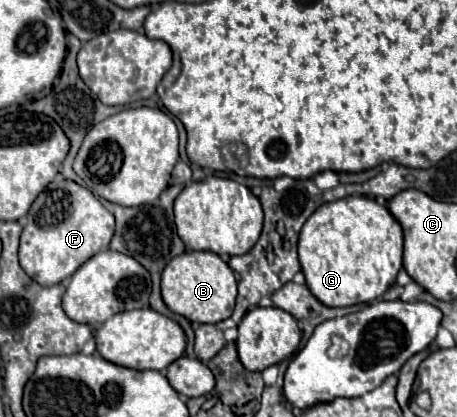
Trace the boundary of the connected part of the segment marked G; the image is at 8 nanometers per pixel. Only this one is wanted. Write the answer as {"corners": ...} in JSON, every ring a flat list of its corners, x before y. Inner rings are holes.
{"corners":[[346,196,340,198,336,202,328,202,322,204,302,226,300,232,300,240,298,240,298,258,300,258,300,266,302,266,302,274,306,276,306,286,308,290,326,306,354,306,354,304,364,304,364,302,372,302,376,298,380,298,394,282,396,282,396,274,402,268,402,228,396,222,396,218,388,212,386,206,380,206,376,200,372,198,364,198,364,196]]}

